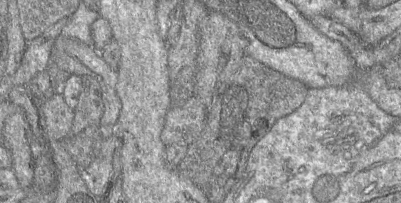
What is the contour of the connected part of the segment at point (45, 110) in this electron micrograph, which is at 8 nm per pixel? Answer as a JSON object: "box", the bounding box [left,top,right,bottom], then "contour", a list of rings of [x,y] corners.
{"box":[39,92,74,140],"contour":[[[55,92],[50,98],[39,103],[40,125],[50,140],[62,140],[71,135],[74,110],[65,103],[62,94]]]}

